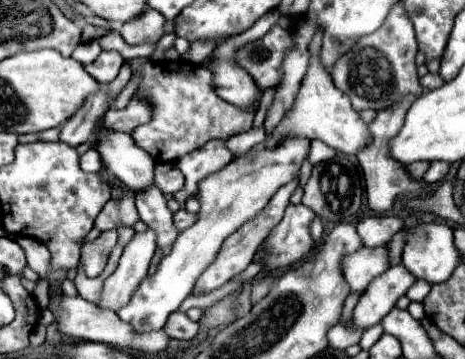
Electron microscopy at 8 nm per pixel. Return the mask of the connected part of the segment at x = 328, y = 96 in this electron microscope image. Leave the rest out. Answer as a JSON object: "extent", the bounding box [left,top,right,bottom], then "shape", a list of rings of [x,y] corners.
{"extent":[268,34,370,154],"shape":[[[322,34],[314,36],[312,44],[310,44],[310,52],[312,52],[312,60],[310,60],[310,70],[306,72],[306,78],[300,86],[298,98],[292,106],[292,110],[288,110],[288,116],[284,118],[284,122],[280,122],[278,132],[274,132],[274,138],[268,142],[268,146],[276,146],[282,138],[286,136],[304,136],[310,140],[322,140],[324,144],[328,144],[334,150],[340,150],[344,154],[356,154],[358,150],[362,150],[364,146],[370,146],[370,130],[368,124],[362,120],[360,112],[356,112],[350,104],[350,98],[342,92],[336,90],[336,86],[332,84],[332,78],[326,70],[322,70],[320,62],[318,62],[318,50],[322,44]]]}

